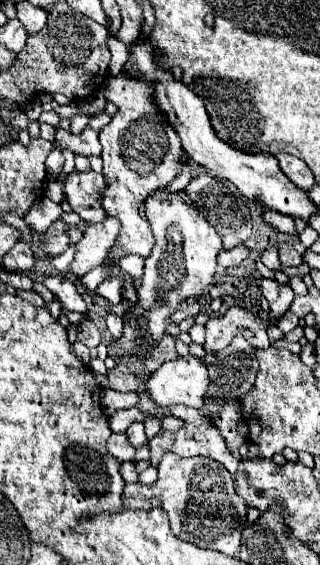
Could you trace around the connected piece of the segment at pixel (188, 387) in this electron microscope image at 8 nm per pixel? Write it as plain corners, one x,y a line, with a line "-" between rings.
190,354
174,362
164,362
150,374
144,392
162,408
174,404
202,408
208,386
208,366

